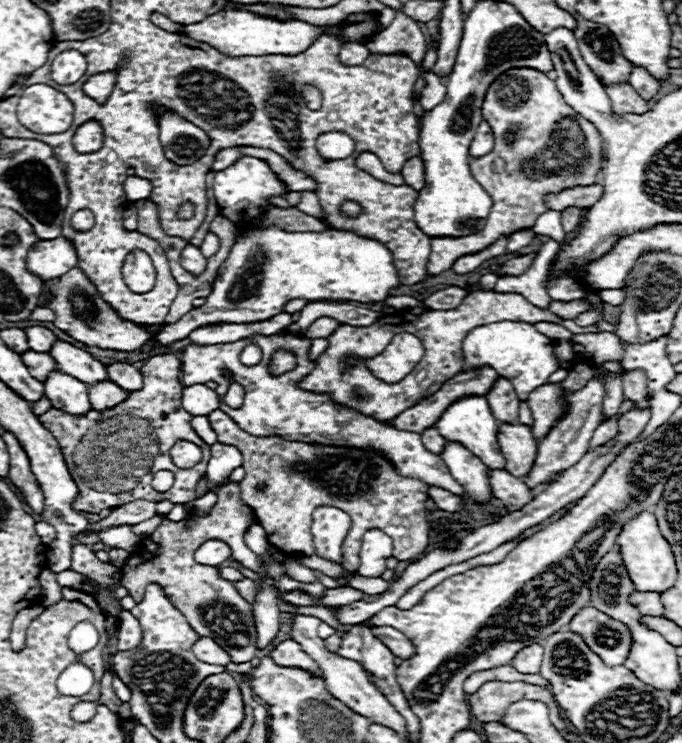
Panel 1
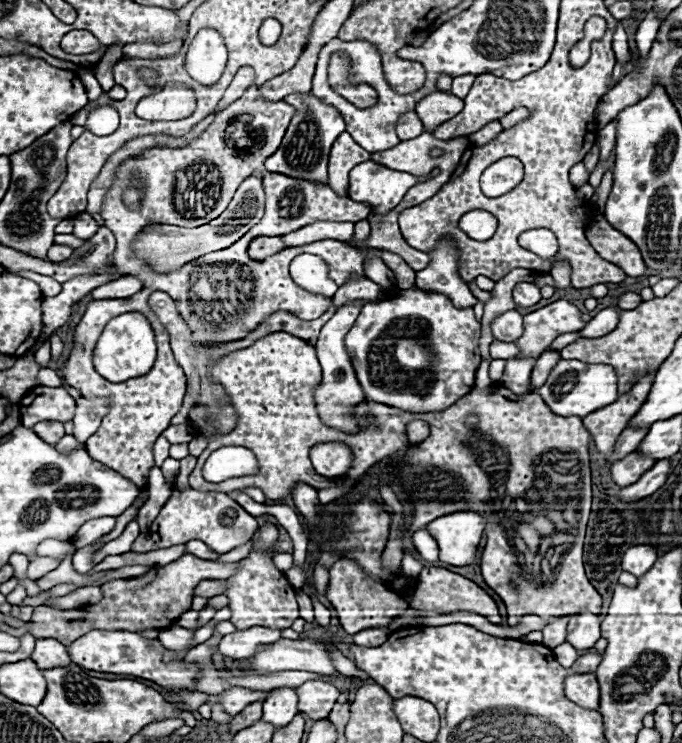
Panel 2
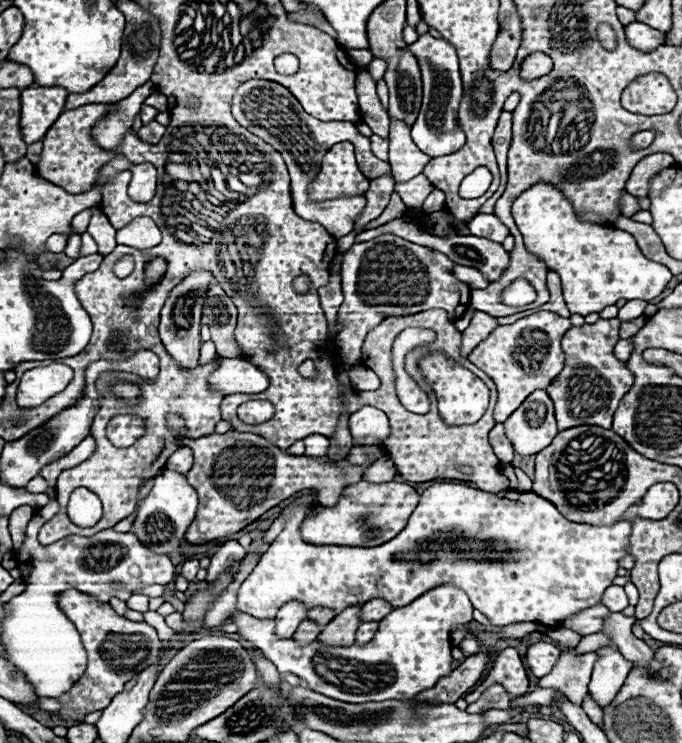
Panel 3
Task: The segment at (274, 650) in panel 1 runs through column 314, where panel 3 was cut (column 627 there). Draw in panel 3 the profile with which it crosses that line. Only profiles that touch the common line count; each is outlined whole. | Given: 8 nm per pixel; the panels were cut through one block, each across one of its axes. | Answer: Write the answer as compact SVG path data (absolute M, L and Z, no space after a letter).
M604 646L598 650L598 654L600 658L594 664L588 694L600 708L604 708L614 700L616 692L622 688L628 672L632 670L632 664L626 662L614 646Z

